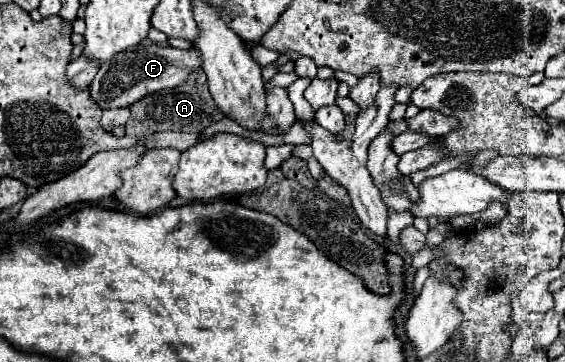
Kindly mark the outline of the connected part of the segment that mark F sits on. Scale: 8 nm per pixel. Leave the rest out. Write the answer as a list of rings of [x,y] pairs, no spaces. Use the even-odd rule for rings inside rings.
[[[140,43],[126,51],[116,53],[110,61],[106,61],[90,83],[92,99],[102,107],[128,107],[130,103],[168,87],[182,85],[194,71],[202,69],[202,55],[196,47],[192,49],[174,49],[156,43]]]

